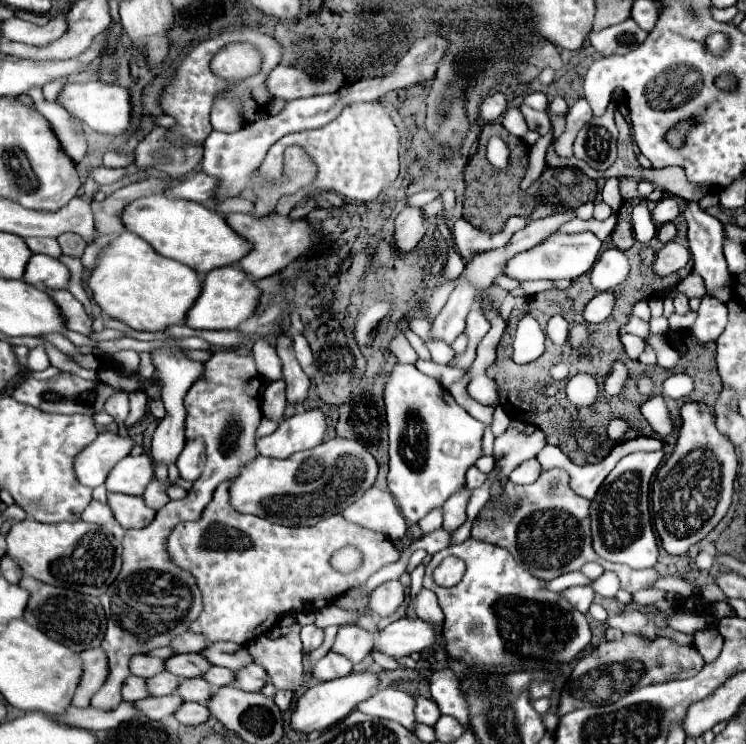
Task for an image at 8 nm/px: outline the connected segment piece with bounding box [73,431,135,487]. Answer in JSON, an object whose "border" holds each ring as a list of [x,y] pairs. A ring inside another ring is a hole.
{"border":[[[99,433],[97,439],[87,445],[73,463],[73,471],[77,481],[87,487],[99,487],[109,471],[119,463],[123,457],[129,455],[135,443],[129,437],[119,437],[117,433]]]}

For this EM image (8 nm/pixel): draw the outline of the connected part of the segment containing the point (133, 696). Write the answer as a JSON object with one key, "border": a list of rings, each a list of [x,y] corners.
{"border":[[[141,677],[125,679],[123,689],[121,689],[121,697],[123,697],[123,701],[137,701],[137,699],[149,697],[149,693],[145,689],[145,679],[141,679]]]}

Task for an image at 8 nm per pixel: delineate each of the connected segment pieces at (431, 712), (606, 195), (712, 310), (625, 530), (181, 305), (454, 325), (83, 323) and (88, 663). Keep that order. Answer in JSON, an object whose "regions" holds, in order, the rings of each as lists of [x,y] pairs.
{"regions":[[[[417,697],[417,707],[415,707],[415,715],[417,715],[417,721],[419,723],[425,723],[425,725],[435,725],[437,719],[441,717],[439,713],[439,707],[429,701],[429,699],[423,699],[423,697]]],[[[613,177],[613,179],[607,179],[601,195],[603,195],[603,201],[605,201],[613,211],[617,211],[617,209],[621,207],[621,203],[623,203],[623,197],[621,197],[621,193],[619,193],[619,181],[617,181],[615,177]]],[[[705,295],[701,297],[697,313],[697,321],[691,327],[691,335],[695,337],[697,343],[715,341],[727,325],[727,305],[721,303],[719,299]]],[[[635,451],[625,455],[617,467],[607,475],[599,487],[595,499],[591,501],[591,533],[593,549],[599,557],[611,563],[625,563],[633,569],[653,567],[657,563],[659,551],[651,529],[649,515],[649,483],[655,469],[661,465],[665,451]]],[[[129,231],[119,233],[111,243],[103,247],[99,255],[99,263],[91,271],[87,271],[83,281],[91,289],[91,299],[99,305],[103,317],[123,321],[125,325],[137,331],[163,331],[169,325],[183,323],[187,309],[193,305],[193,301],[197,299],[201,291],[201,279],[193,269],[189,269],[183,263],[169,261],[157,255],[147,241],[143,241],[141,237]]],[[[459,281],[455,291],[451,293],[447,305],[437,315],[437,319],[431,323],[431,339],[453,345],[453,341],[465,329],[465,317],[471,309],[475,295],[477,295],[477,291],[467,281]]],[[[51,289],[47,293],[55,301],[55,305],[59,307],[67,329],[83,333],[83,335],[91,333],[91,319],[89,319],[89,315],[83,311],[83,305],[67,289]]],[[[101,649],[83,651],[81,661],[83,661],[83,675],[81,675],[75,695],[71,699],[73,707],[87,707],[89,699],[93,697],[93,693],[99,691],[101,683],[105,683],[105,675],[107,675],[107,659]]]]}

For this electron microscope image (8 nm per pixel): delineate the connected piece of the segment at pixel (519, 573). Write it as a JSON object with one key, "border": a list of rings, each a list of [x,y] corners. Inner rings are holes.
{"border":[[[473,537],[433,555],[425,567],[423,587],[437,593],[445,613],[443,637],[447,657],[461,661],[469,669],[509,673],[527,661],[567,665],[591,643],[593,637],[587,617],[561,593],[549,591],[547,581],[537,579],[519,567],[509,551]],[[449,555],[461,557],[467,571],[459,585],[445,589],[433,583],[433,569],[439,565],[439,557]]]}

